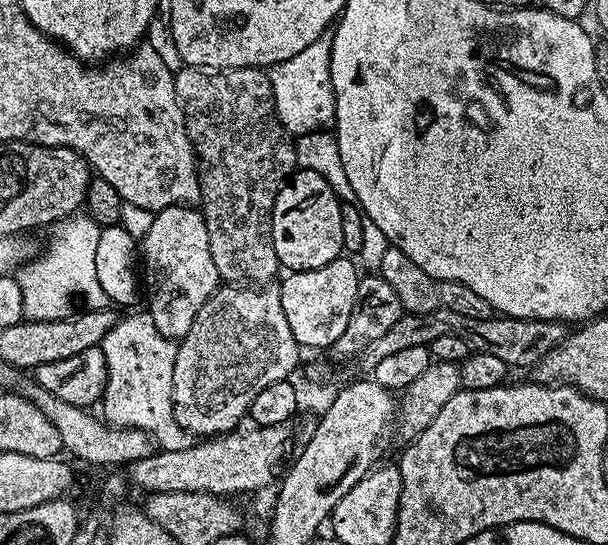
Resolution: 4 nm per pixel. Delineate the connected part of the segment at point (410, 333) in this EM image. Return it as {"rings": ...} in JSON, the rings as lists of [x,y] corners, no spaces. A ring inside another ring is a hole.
{"rings":[[[438,308],[429,313],[405,313],[379,339],[374,339],[360,352],[358,364],[361,374],[375,374],[378,363],[394,355],[398,351],[419,345],[428,345],[442,335],[458,335],[458,339],[466,339],[469,350],[495,355],[502,359],[513,370],[535,367],[542,358],[566,336],[566,329],[558,321],[539,321],[538,319],[522,319],[521,317],[505,317],[493,315],[490,319],[470,319],[470,315],[458,315],[455,311]]]}

